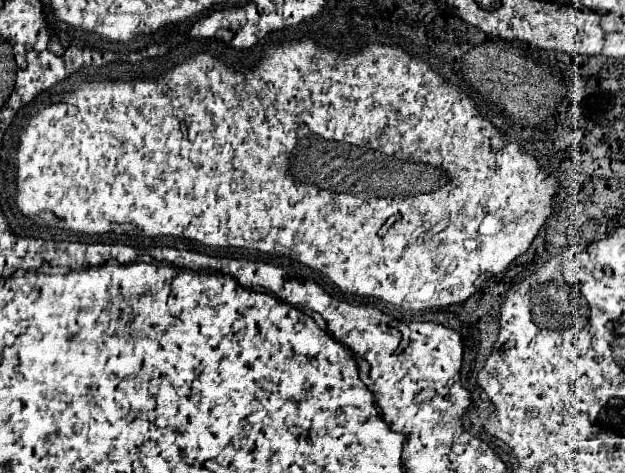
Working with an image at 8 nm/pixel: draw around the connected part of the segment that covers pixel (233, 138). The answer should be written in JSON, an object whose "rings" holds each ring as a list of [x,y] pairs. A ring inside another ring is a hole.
{"rings":[[[299,40],[267,50],[261,64],[249,72],[235,72],[207,54],[197,54],[153,82],[85,84],[59,104],[53,104],[33,116],[19,138],[19,196],[16,206],[37,222],[45,218],[37,214],[51,212],[57,216],[57,220],[45,220],[41,224],[87,234],[103,234],[115,230],[121,222],[129,222],[141,228],[147,236],[181,236],[207,246],[251,248],[267,254],[273,254],[273,248],[277,246],[285,246],[297,252],[303,264],[327,274],[345,292],[365,298],[379,298],[405,310],[425,310],[465,302],[471,294],[481,289],[485,281],[503,272],[517,256],[527,252],[539,228],[551,214],[551,198],[557,192],[555,178],[547,178],[539,170],[537,160],[519,150],[517,144],[507,144],[493,152],[489,148],[489,138],[497,134],[499,130],[477,112],[469,96],[461,94],[453,84],[441,80],[425,60],[411,58],[395,46],[371,44],[353,56],[341,56],[335,50],[317,48],[313,40]],[[181,126],[189,130],[189,138],[183,136]],[[387,222],[389,228],[383,228]]]}

